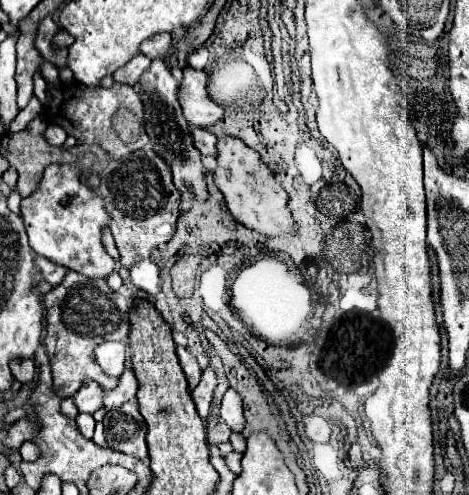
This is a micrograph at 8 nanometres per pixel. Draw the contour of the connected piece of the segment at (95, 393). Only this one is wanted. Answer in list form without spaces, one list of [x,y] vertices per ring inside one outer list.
[[[83,381],[81,389],[73,397],[75,407],[79,413],[95,413],[97,409],[103,407],[103,395],[101,395],[101,385],[97,381]]]

